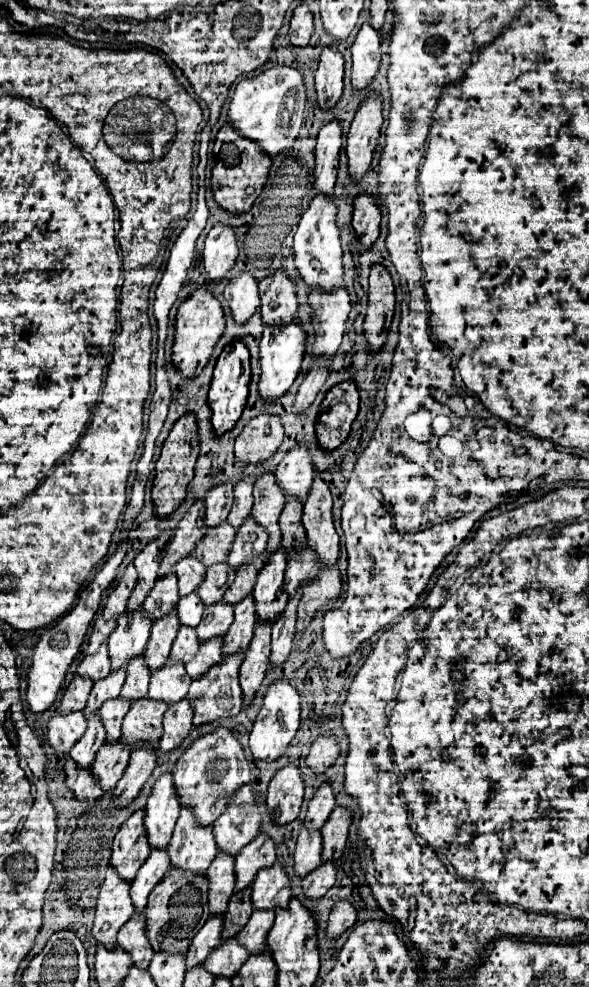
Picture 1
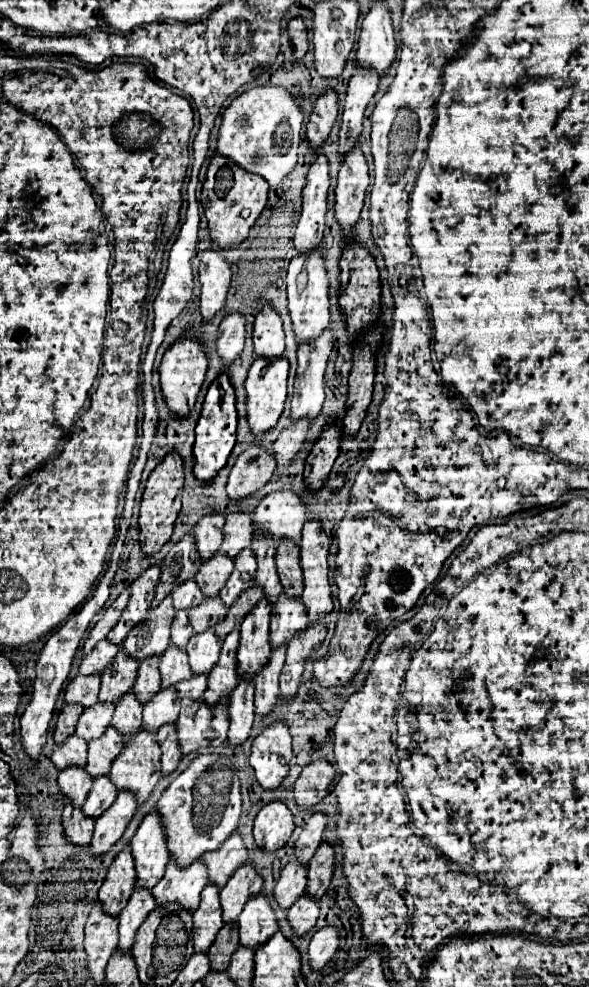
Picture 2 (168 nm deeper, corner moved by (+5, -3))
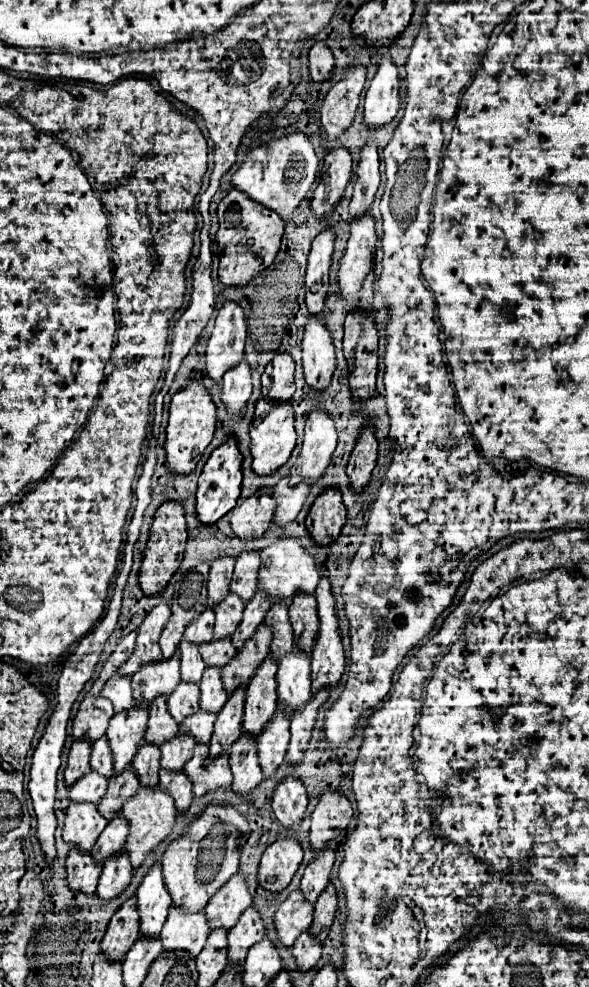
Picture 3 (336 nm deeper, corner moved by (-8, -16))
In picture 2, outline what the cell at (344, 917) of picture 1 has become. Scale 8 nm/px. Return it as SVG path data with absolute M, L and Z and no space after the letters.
M332 925L322 927L320 931L316 931L310 939L310 947L308 947L308 957L310 957L310 965L314 971L322 969L332 955L338 949L338 929Z

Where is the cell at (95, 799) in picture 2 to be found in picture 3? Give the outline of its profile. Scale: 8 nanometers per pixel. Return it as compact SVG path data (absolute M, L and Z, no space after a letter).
M123 814L115 816L107 824L107 828L101 832L99 840L95 842L95 848L91 850L91 856L95 862L105 862L111 856L121 854L123 850L123 840L127 838L127 820L123 820Z

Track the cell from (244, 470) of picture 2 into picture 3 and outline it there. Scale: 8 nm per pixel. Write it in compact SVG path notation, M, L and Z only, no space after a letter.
M263 490L247 500L243 500L231 516L231 528L241 540L261 538L275 512L275 500L271 498L271 490Z

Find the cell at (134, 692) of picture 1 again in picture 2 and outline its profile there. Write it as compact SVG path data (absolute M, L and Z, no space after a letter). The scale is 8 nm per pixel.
M128 691L120 697L112 717L112 725L122 731L124 739L130 731L138 731L138 727L142 725L142 703L136 699L134 691Z

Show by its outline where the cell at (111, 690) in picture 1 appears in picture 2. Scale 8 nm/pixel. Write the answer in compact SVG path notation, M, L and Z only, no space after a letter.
M96 703L84 709L76 725L76 735L84 737L86 741L102 735L102 731L106 731L106 727L110 725L112 713L114 713L114 703Z

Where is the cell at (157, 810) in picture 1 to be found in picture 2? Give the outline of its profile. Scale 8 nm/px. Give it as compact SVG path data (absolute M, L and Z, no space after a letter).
M154 809L144 815L136 835L130 841L138 881L136 885L154 887L158 879L164 875L164 867L168 863L168 843L166 831L162 825L162 815Z

